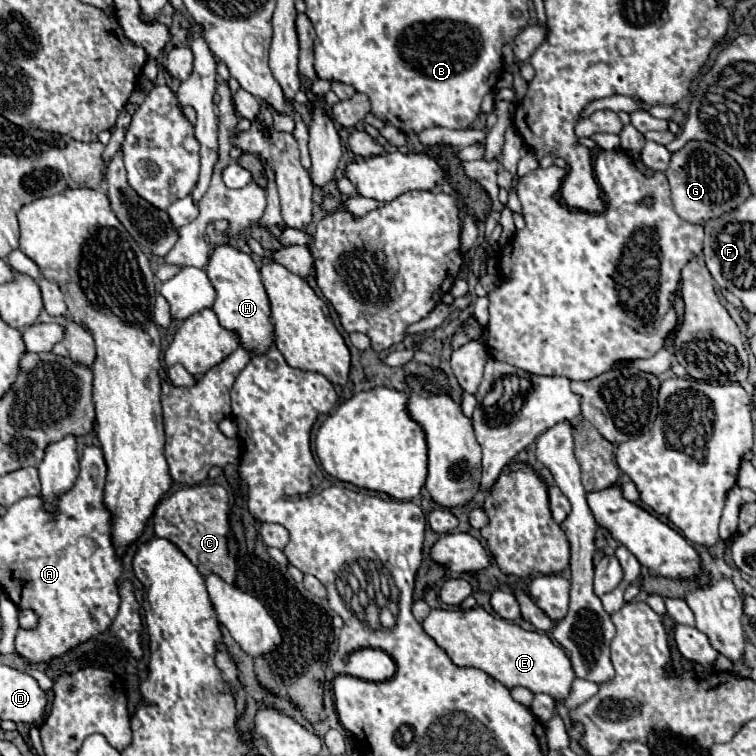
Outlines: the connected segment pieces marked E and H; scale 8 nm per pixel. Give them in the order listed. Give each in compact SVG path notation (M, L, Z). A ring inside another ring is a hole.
M431 610L423 620L423 630L457 666L471 666L487 672L505 688L523 686L533 694L545 692L553 698L567 698L573 688L575 672L571 658L547 634L525 630L509 620L497 618L485 610Z
M229 244L217 246L211 254L211 260L207 264L207 276L211 284L217 290L217 300L213 304L213 312L219 318L219 324L225 330L231 330L237 334L239 344L249 350L251 354L263 354L269 350L269 346L275 342L275 326L271 322L271 304L267 298L267 292L261 284L259 270L251 256L231 248Z

